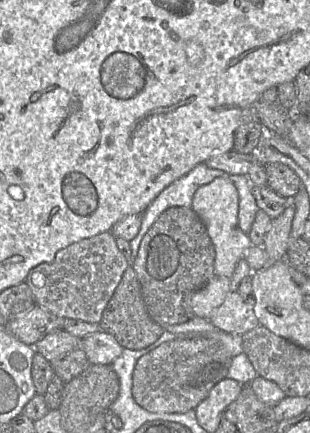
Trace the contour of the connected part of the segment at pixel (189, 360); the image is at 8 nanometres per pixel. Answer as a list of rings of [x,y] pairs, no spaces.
[[[177,338],[140,357],[133,372],[132,396],[152,413],[185,413],[194,410],[227,373],[234,357],[222,344],[205,338]]]

